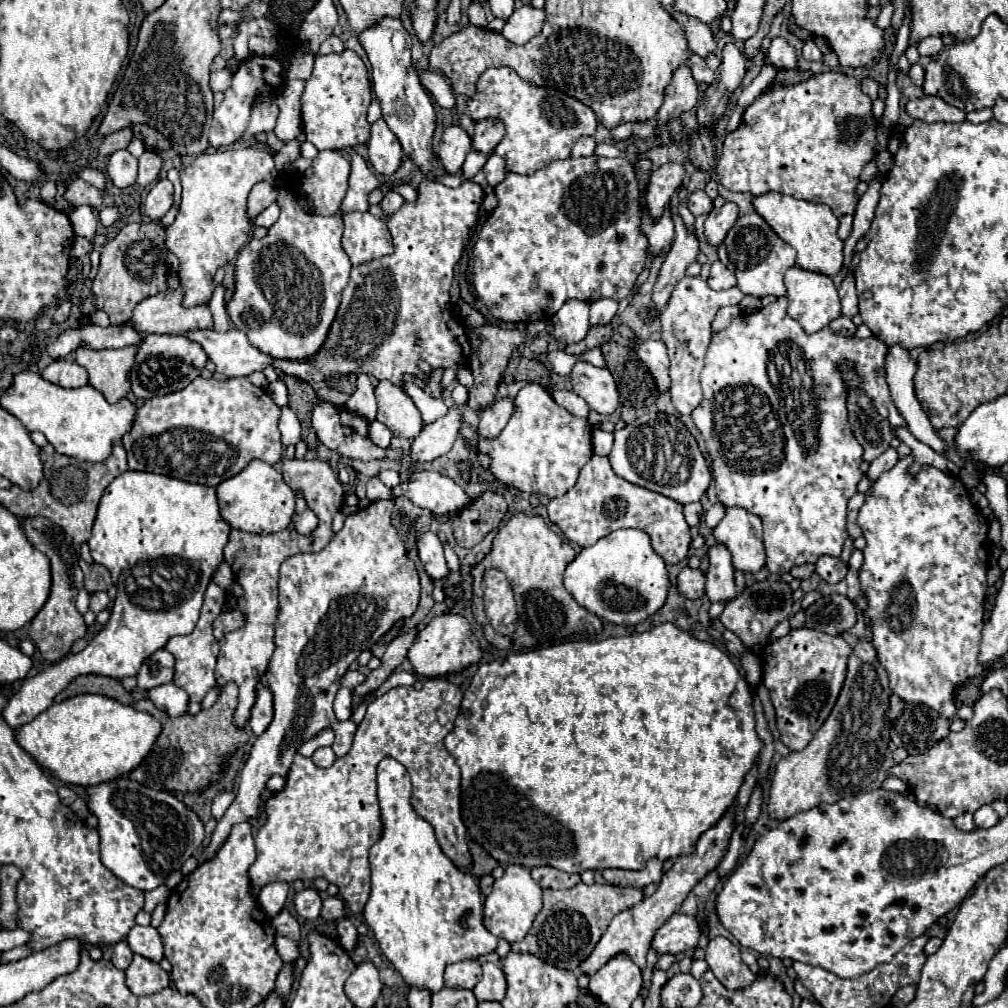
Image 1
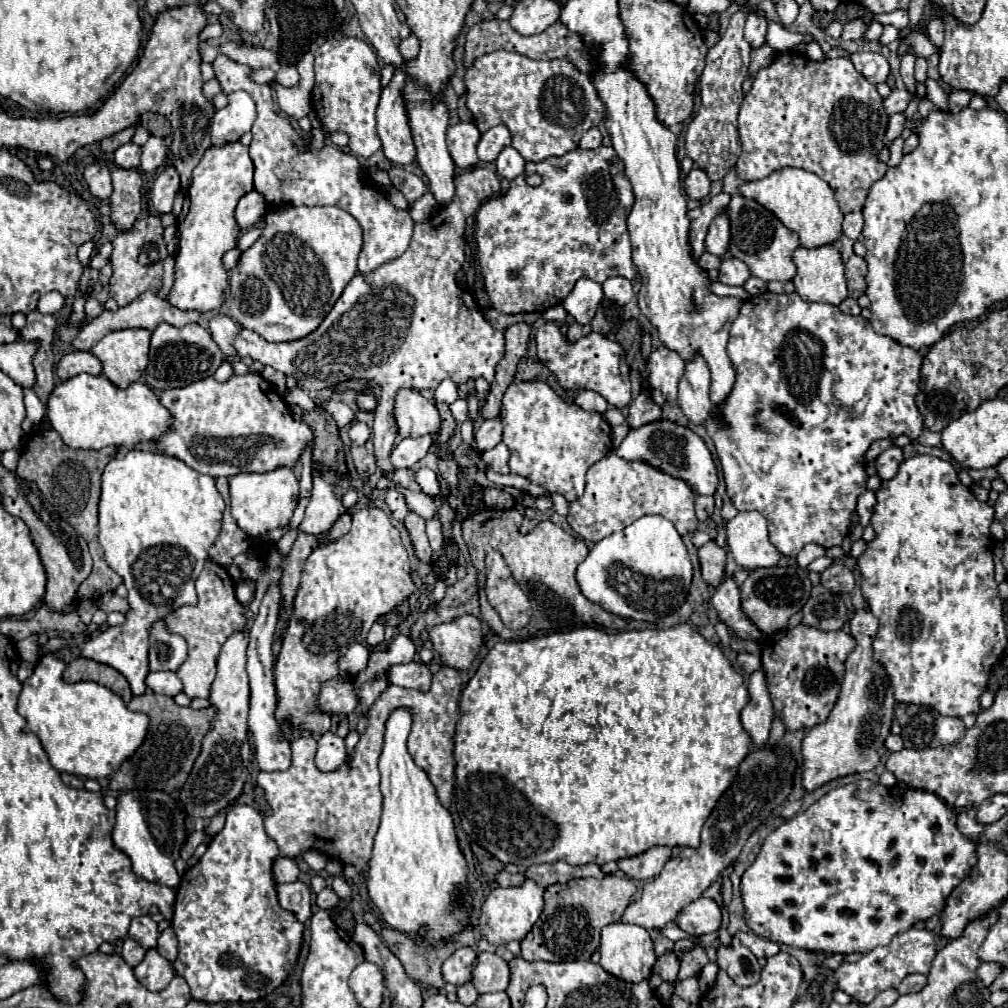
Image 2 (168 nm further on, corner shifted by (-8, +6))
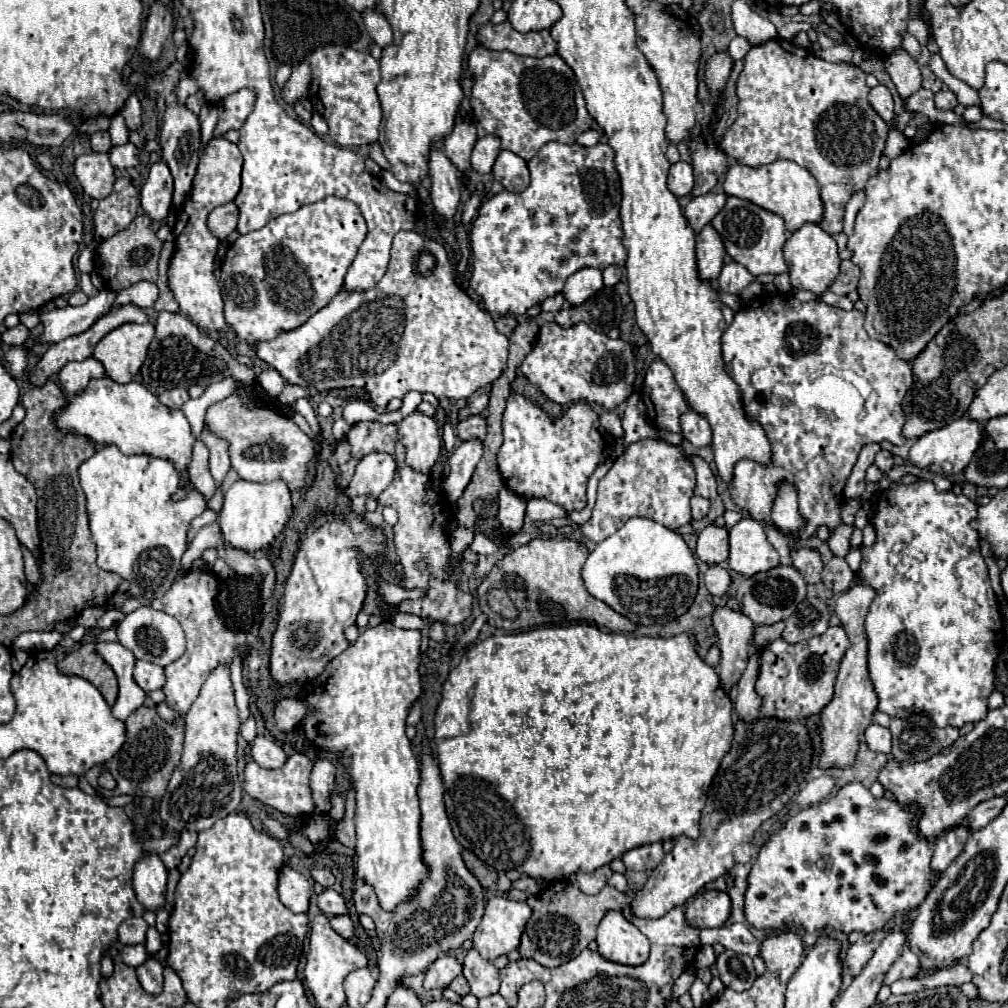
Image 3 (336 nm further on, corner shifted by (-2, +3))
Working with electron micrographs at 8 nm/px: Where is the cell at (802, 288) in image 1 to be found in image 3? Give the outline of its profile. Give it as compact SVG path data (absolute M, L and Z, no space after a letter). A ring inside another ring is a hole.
M806 224L788 238L788 242L784 244L784 258L790 268L788 274L790 274L790 282L794 290L802 288L816 296L822 296L824 292L828 292L830 284L834 282L840 270L840 256L838 256L834 238L816 224Z

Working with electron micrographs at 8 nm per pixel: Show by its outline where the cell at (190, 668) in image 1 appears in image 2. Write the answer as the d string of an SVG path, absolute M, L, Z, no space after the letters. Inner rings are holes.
M212 559L204 563L204 571L196 579L196 593L198 593L196 605L178 607L176 611L170 611L164 621L168 631L178 633L188 641L188 659L176 671L184 685L182 691L190 699L194 697L206 699L210 695L210 685L216 677L216 659L220 647L232 633L240 631L246 625L246 607L240 607L240 601L234 595L234 581L228 575L228 571L218 563L212 563Z

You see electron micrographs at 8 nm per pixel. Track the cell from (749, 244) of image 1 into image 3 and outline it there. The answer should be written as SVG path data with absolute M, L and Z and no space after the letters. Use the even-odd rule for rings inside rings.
M728 196L726 206L716 214L716 218L710 222L716 232L720 234L726 252L732 256L734 262L746 266L750 270L750 274L760 276L760 274L784 274L788 272L782 248L786 244L786 240L790 238L790 232L786 230L784 222L780 216L748 202L736 196Z

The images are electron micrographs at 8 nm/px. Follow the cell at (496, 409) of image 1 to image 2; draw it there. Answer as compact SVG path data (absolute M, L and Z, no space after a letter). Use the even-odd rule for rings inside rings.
M484 419L474 433L474 451L488 451L502 441L502 421L500 419Z

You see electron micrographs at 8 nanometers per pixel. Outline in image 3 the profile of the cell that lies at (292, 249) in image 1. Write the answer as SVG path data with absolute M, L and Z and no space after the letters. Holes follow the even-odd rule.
M330 198L302 206L298 212L282 214L270 220L264 228L240 236L228 248L222 260L220 288L224 298L226 322L244 342L260 342L276 338L280 332L302 326L312 314L322 310L330 298L342 288L344 274L352 264L362 240L366 222L358 210L330 210Z

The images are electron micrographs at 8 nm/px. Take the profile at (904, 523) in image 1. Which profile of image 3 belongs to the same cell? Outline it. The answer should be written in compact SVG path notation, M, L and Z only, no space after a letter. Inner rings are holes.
M920 478L912 484L898 484L892 482L888 490L878 494L876 500L876 512L870 518L872 528L876 530L876 542L874 546L862 546L862 564L858 570L858 576L862 578L864 584L868 584L874 592L876 598L870 604L870 612L866 616L866 634L868 634L868 670L870 670L870 680L874 684L874 690L878 694L878 710L886 712L888 716L900 716L906 718L910 714L926 714L936 726L964 726L966 722L980 722L986 718L988 712L988 696L994 690L994 662L998 656L998 644L1002 640L1002 618L996 602L996 594L990 588L988 580L988 568L984 564L984 558L980 556L978 550L978 532L970 526L972 520L978 516L978 506L966 498L966 504L956 496L952 490L948 492L938 492L934 482L928 478Z

